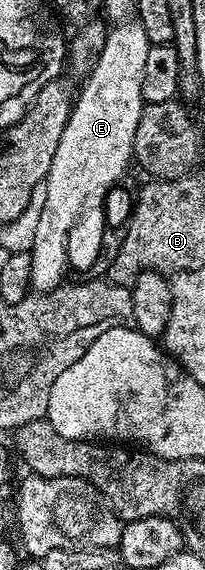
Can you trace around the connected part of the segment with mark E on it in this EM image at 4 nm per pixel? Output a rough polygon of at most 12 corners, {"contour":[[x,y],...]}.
{"contour":[[121,20],[44,180],[32,289],[104,246],[104,200],[146,104],[142,23]]}

